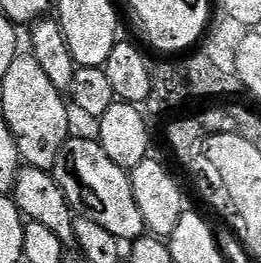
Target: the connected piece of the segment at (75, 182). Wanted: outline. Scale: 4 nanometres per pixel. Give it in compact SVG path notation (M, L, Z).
M68 138L53 168L56 183L64 191L71 210L78 218L97 221L101 229L109 229L109 233L113 233L121 241L144 238L143 218L133 197L130 174L109 161L109 153L105 153L98 138L75 138Z

